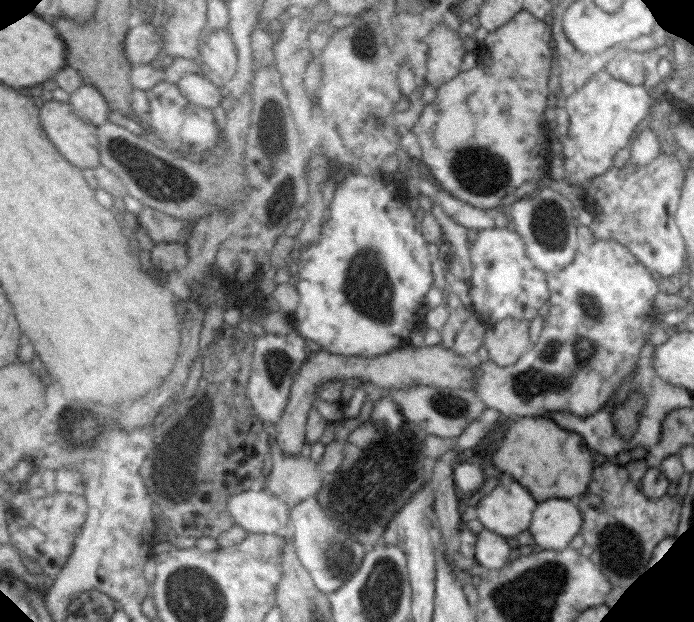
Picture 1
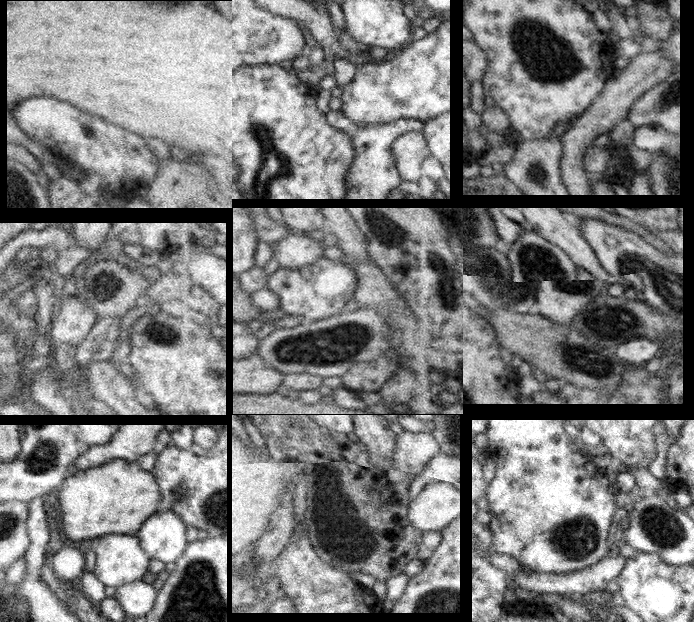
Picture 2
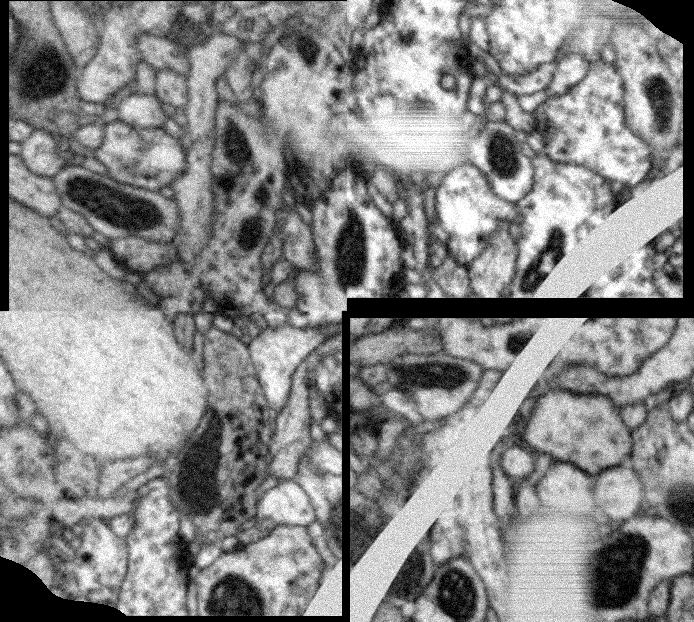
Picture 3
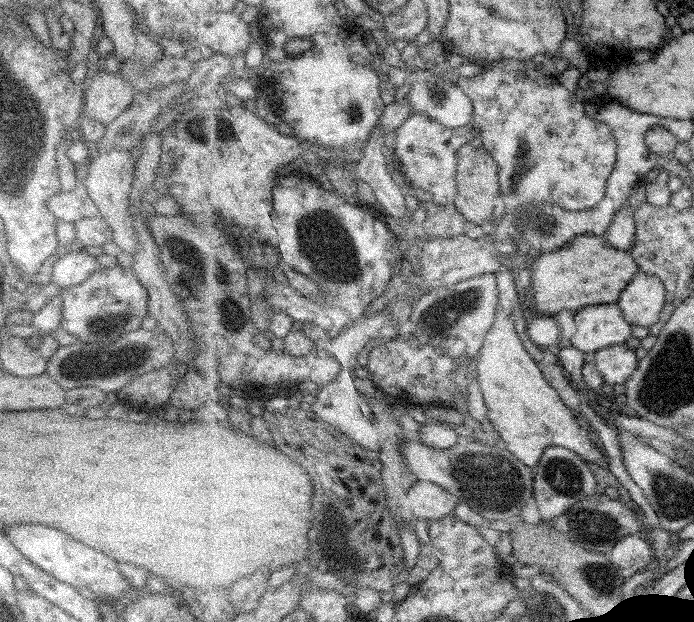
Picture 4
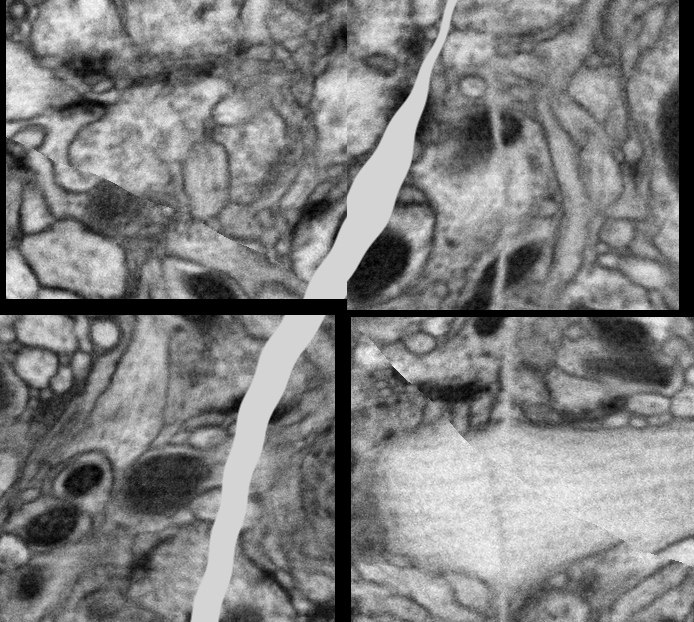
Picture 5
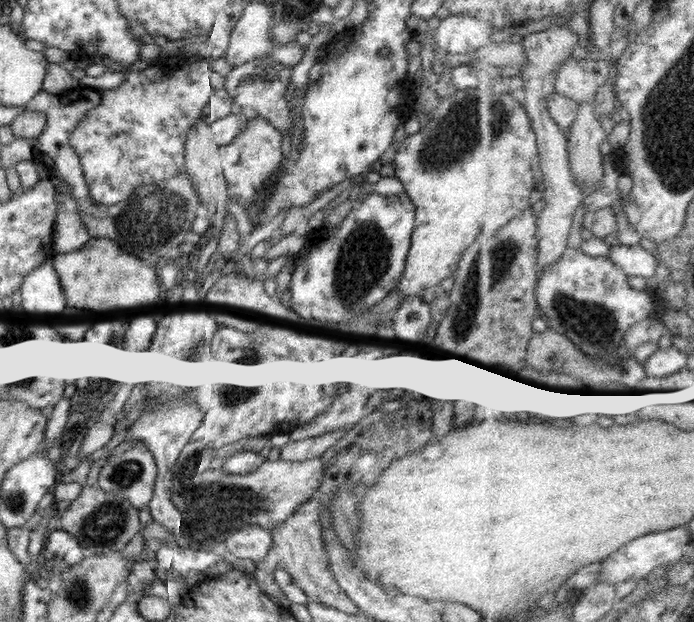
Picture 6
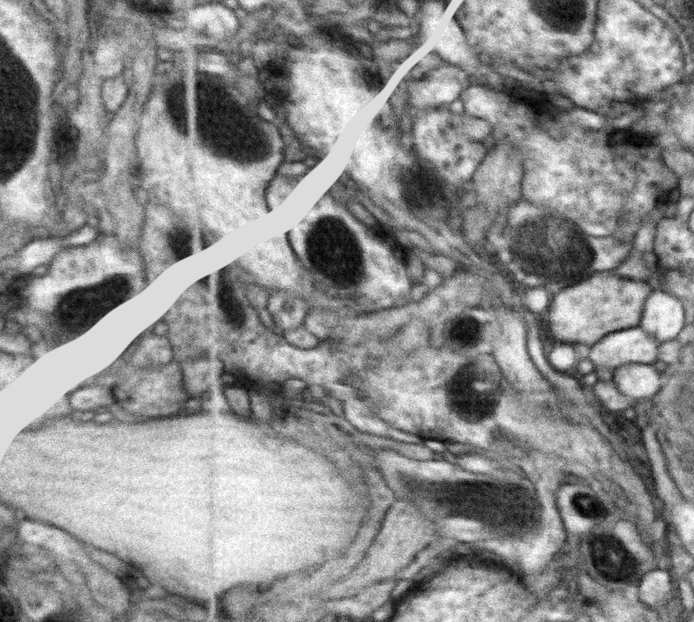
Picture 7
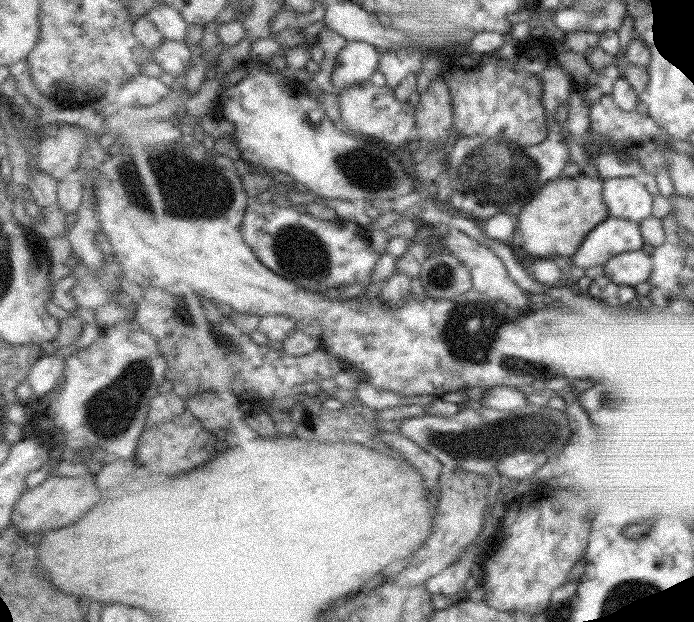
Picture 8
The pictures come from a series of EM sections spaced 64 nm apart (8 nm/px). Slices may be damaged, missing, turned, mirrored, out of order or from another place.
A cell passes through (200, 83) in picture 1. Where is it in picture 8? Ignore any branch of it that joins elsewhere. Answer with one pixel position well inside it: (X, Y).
(48, 369)

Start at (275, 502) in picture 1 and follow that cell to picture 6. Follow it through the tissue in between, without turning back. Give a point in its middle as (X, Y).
(252, 545)

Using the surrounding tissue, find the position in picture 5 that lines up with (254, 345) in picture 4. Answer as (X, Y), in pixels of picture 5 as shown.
(464, 346)

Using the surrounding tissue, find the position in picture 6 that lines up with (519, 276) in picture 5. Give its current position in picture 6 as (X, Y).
(503, 271)

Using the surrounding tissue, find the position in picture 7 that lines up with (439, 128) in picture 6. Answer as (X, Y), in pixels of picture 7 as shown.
(237, 113)

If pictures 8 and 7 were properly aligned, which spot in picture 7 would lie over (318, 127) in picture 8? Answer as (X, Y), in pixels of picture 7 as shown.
(386, 132)

